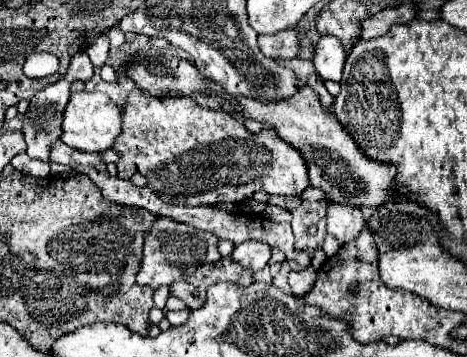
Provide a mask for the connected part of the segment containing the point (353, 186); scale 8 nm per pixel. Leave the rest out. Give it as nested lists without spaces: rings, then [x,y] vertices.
[[[303,86],[295,96],[281,100],[279,104],[261,104],[253,98],[237,98],[235,102],[245,108],[245,118],[253,118],[267,126],[273,126],[285,142],[289,142],[291,146],[299,146],[299,150],[305,154],[305,160],[309,162],[311,186],[325,190],[327,200],[369,208],[377,208],[383,202],[397,200],[397,194],[389,192],[395,166],[377,164],[365,158],[357,150],[357,144],[349,138],[349,134],[341,130],[333,114],[323,112],[317,94],[309,86]]]

